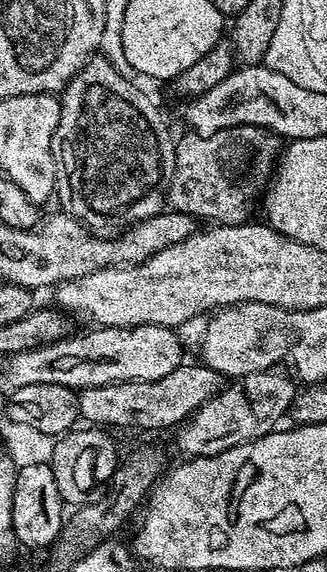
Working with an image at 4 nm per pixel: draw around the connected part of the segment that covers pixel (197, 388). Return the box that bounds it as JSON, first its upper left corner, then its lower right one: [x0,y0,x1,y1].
[78,364,222,430]

